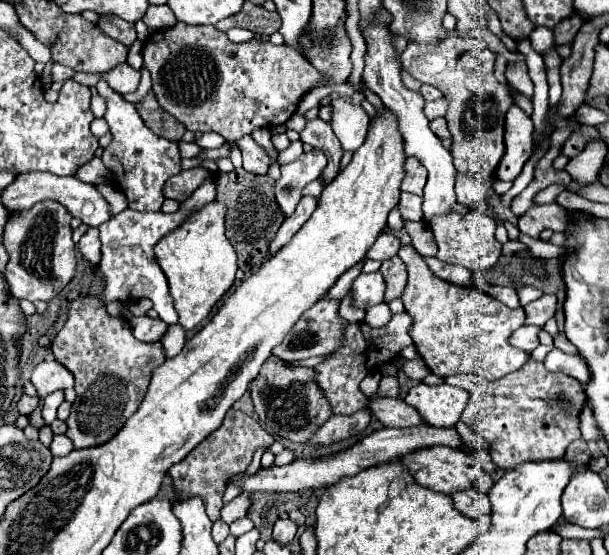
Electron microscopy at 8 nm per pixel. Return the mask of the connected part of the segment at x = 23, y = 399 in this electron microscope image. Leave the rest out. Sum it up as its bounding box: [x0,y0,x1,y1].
[16,394,38,414]

